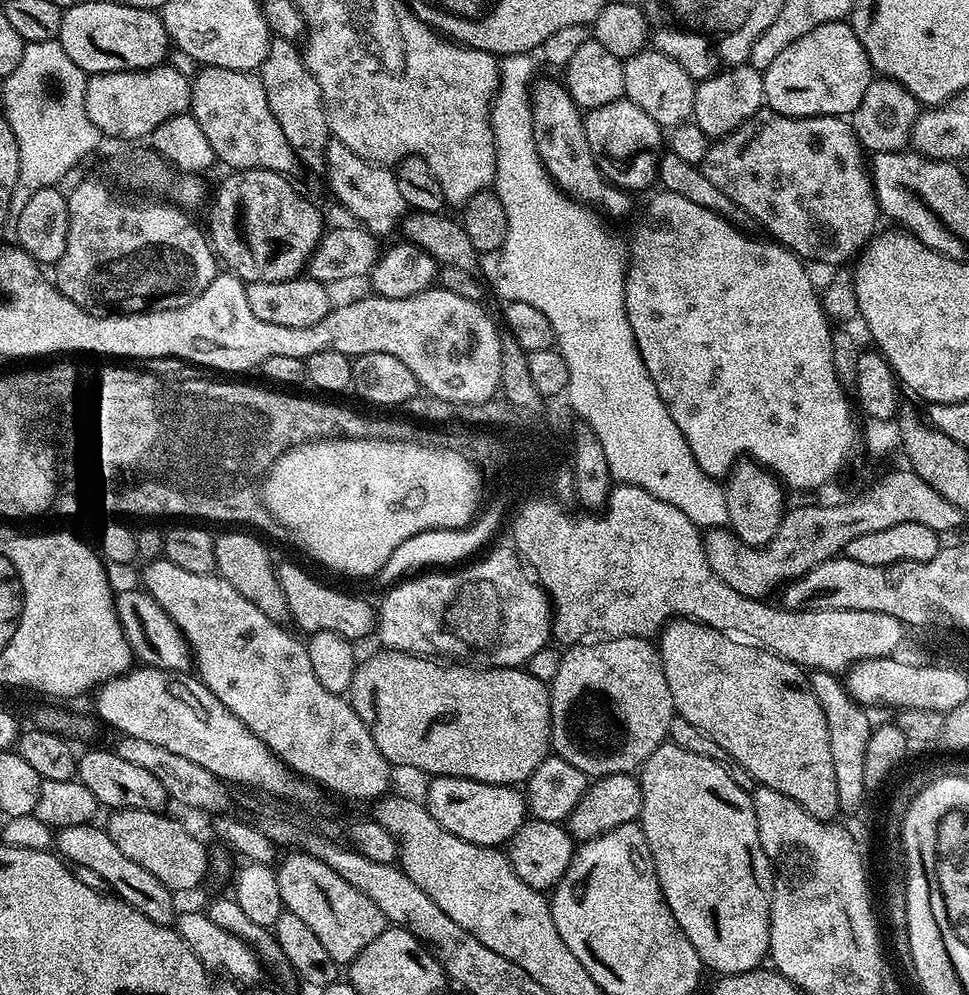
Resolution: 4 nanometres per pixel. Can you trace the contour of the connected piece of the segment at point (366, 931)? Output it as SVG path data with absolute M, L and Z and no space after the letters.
M305 850L292 852L284 861L280 868L275 869L276 881L280 897L285 909L293 912L314 930L322 945L326 946L326 951L330 958L339 966L347 966L352 960L374 942L384 932L386 921L382 910L346 882L338 873Z

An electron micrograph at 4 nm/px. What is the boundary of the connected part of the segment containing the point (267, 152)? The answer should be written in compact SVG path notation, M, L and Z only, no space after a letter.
M204 66L190 83L190 115L202 126L202 134L206 134L206 142L210 142L221 165L224 163L228 170L269 168L285 174L298 168L296 151L286 142L286 134L282 134L278 118L274 118L274 110L266 102L266 90L256 72Z

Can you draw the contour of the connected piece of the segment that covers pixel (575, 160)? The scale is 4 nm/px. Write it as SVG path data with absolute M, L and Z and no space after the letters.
M537 79L530 89L530 99L536 149L544 169L548 171L548 177L556 183L557 188L564 195L571 196L601 213L626 215L629 193L625 189L617 188L615 184L609 184L604 173L600 171L600 165L590 150L590 142L586 142L582 109L576 105L568 89L559 79Z

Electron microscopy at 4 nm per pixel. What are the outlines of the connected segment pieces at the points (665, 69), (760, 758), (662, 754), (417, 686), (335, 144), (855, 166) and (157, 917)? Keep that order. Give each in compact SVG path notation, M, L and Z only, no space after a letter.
M645 48L624 61L623 86L627 99L642 107L662 128L673 128L691 119L696 82L678 62L655 48Z
M673 618L664 625L658 636L658 651L678 716L714 738L726 750L728 760L741 764L759 787L786 794L786 798L798 802L819 820L831 821L835 817L832 815L840 812L826 714L818 706L818 698L814 698L805 669L766 648L741 642L717 628L687 618Z
M674 743L660 744L654 754L639 769L638 779L642 786L642 810L640 811L639 826L644 832L646 842L650 846L650 854L656 863L656 873L664 901L670 906L678 926L690 938L694 950L700 955L700 963L705 969L713 968L716 974L736 976L740 972L753 971L765 963L769 955L768 939L770 938L770 910L772 909L772 885L774 869L768 855L762 850L762 842L758 838L758 822L756 811L752 805L752 797L734 778L730 778L727 767L714 758L706 758L702 754L694 754L690 750L682 750Z
M380 650L377 656L361 663L356 670L356 677L352 680L350 689L350 703L352 709L368 724L378 750L386 757L389 764L404 768L417 768L420 772L429 772L429 777L457 776L467 780L477 780L487 784L506 784L509 786L523 785L534 774L536 767L549 755L552 743L552 697L549 685L534 678L523 667L519 668L489 668L487 666L473 666L468 662L448 662L439 664L439 659L426 656L414 656L410 652L393 652Z
M332 138L324 147L323 175L328 175L328 184L332 187L334 195L340 199L340 204L353 216L353 221L359 222L369 232L378 238L394 229L401 223L406 215L406 205L402 194L398 194L398 182L395 171L382 164L371 164L364 160L346 142Z
M765 106L760 111L755 112L742 126L738 126L738 130L734 130L729 136L717 139L709 147L702 167L706 178L710 178L710 182L714 182L714 186L718 186L718 190L722 190L722 194L726 194L726 198L738 202L738 206L742 206L742 210L750 213L753 221L757 225L761 224L769 232L767 235L773 241L783 244L785 248L795 252L797 256L808 262L817 260L820 264L832 264L831 266L847 265L849 263L847 260L851 261L872 239L878 228L876 219L881 219L882 216L880 205L876 202L876 192L872 188L866 153L852 132L851 123L843 116L783 116Z
M95 823L83 824L82 826L66 826L59 829L54 836L54 848L57 853L69 865L72 866L90 866L102 878L106 878L109 889L119 899L125 900L138 914L146 914L150 922L171 925L178 915L176 908L177 897L146 866L138 866L138 862L126 858L118 846L110 838L110 834L103 827L96 828Z

